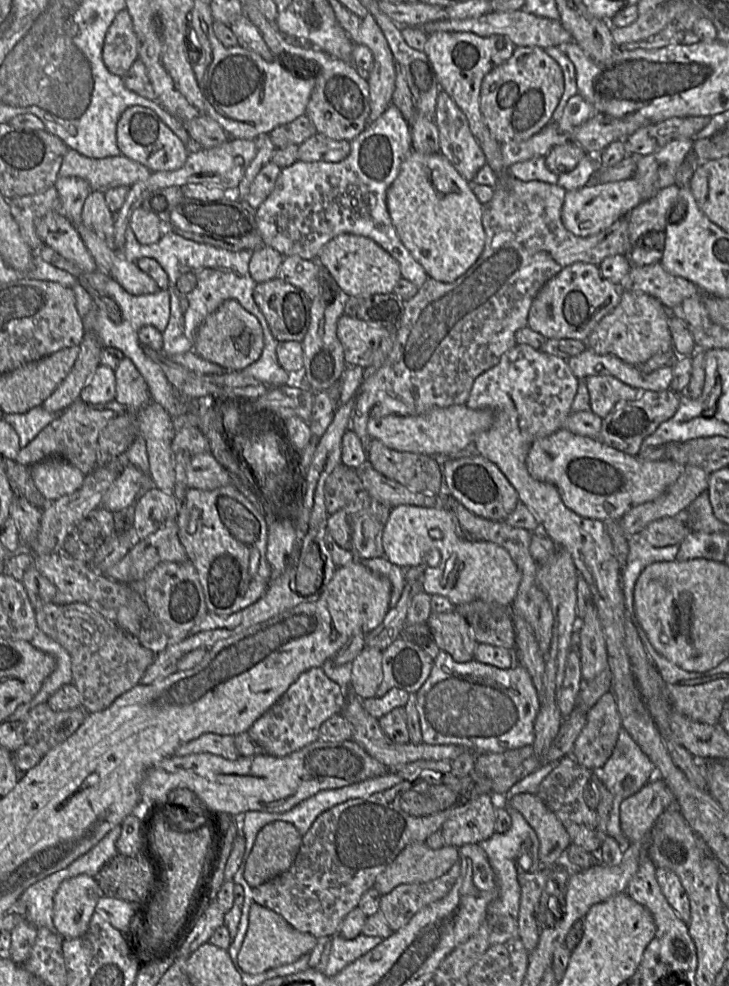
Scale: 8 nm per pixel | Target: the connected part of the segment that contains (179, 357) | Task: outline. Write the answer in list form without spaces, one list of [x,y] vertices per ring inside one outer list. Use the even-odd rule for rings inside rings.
[[[128,226],[125,230],[125,244],[121,253],[126,260],[134,263],[143,257],[153,258],[169,277],[167,290],[170,294],[170,318],[162,333],[162,351],[174,363],[197,374],[222,375],[227,372],[217,364],[201,358],[193,349],[196,332],[202,322],[224,301],[233,299],[258,319],[264,335],[264,347],[260,358],[242,372],[271,387],[290,384],[297,378],[292,377],[279,365],[276,356],[279,342],[273,337],[263,313],[254,301],[253,290],[257,283],[249,272],[252,251],[229,251],[186,239],[168,229],[165,229],[158,242],[143,245],[138,242],[133,230]]]

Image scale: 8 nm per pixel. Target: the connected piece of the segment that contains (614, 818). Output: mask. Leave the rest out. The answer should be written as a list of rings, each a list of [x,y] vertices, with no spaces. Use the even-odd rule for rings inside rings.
[[[622,727],[619,730],[618,741],[610,758],[605,764],[591,771],[592,776],[598,778],[607,790],[612,794],[612,806],[607,823],[607,836],[613,837],[622,847],[628,844],[620,827],[620,805],[623,800],[631,797],[651,781],[657,773],[657,768],[648,756],[641,750],[639,745],[632,739],[629,733]],[[626,777],[632,777],[634,785],[624,788],[623,781]]]

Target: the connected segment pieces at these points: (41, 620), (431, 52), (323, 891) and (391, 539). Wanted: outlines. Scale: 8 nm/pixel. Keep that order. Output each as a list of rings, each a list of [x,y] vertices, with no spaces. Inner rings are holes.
[[[83,603],[45,604],[36,610],[37,629],[59,643],[71,657],[72,684],[81,697],[81,707],[87,713],[107,709],[116,698],[139,684],[148,666],[155,659],[157,649],[143,647],[139,641],[108,622],[100,613]]]
[[[436,32],[428,36],[423,52],[430,60],[441,90],[445,91],[465,114],[470,130],[483,150],[486,164],[498,179],[507,175],[499,143],[489,131],[480,111],[480,90],[484,77],[494,68],[507,61],[516,46],[504,35],[481,37],[471,32]]]
[[[422,778],[416,780],[403,780],[397,785],[384,790],[382,792],[377,792],[372,795],[363,798],[351,799],[341,804],[335,805],[332,808],[322,812],[312,823],[309,830],[302,836],[302,843],[297,856],[295,857],[290,868],[278,876],[266,881],[265,883],[254,887],[253,890],[253,900],[255,903],[264,906],[283,917],[294,929],[313,935],[315,938],[320,937],[333,937],[338,934],[340,926],[344,918],[356,907],[362,898],[362,896],[373,887],[377,876],[382,873],[390,863],[399,855],[399,853],[408,845],[413,843],[424,843],[425,840],[433,833],[440,831],[443,823],[449,818],[449,816],[458,808],[457,806],[450,806],[449,808],[437,812],[435,814],[423,817],[414,817],[404,812],[400,806],[401,795],[409,790],[414,790],[414,786],[420,785],[436,785],[429,782],[425,782]]]
[[[399,505],[392,508],[383,530],[382,545],[384,557],[402,568],[424,564],[428,551],[438,549],[440,563],[424,571],[423,590],[429,595],[444,596],[455,606],[476,600],[510,606],[517,594],[521,572],[507,550],[462,534],[454,515],[446,507]]]

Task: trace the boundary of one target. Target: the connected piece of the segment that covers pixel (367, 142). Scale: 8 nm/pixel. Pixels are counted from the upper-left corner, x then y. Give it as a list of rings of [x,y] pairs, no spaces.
[[[391,103],[377,120],[369,122],[351,141],[351,151],[344,160],[337,163],[297,160],[291,166],[281,168],[272,192],[255,210],[263,245],[274,248],[284,257],[316,260],[322,247],[334,237],[344,233],[364,236],[375,241],[399,263],[402,278],[420,288],[429,277],[399,238],[386,204],[387,189],[398,176],[401,164],[411,150],[410,125]]]

